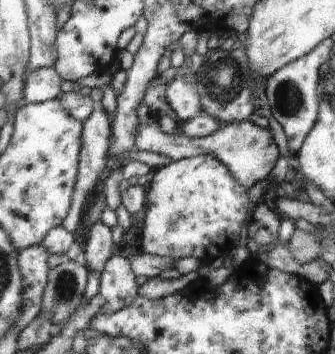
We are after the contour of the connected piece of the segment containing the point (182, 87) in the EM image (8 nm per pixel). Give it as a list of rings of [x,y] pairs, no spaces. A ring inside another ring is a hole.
[[[186,58],[184,64],[176,68],[176,75],[172,81],[167,83],[165,89],[165,96],[170,106],[170,113],[179,121],[191,118],[194,114],[201,111],[199,107],[199,97],[197,96],[197,81],[196,73],[189,68],[186,64]]]

